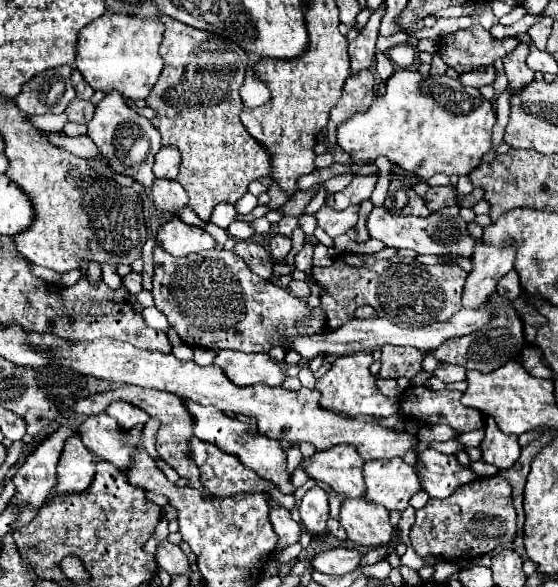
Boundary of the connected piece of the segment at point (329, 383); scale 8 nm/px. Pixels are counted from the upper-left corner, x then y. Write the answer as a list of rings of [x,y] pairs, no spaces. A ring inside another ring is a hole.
[[[372,354],[338,356],[332,368],[320,380],[316,380],[316,390],[320,392],[320,406],[324,410],[346,414],[350,418],[356,418],[356,416],[384,418],[384,416],[392,416],[394,412],[398,412],[400,402],[388,400],[376,388],[376,378],[370,374],[370,364],[372,364]]]

